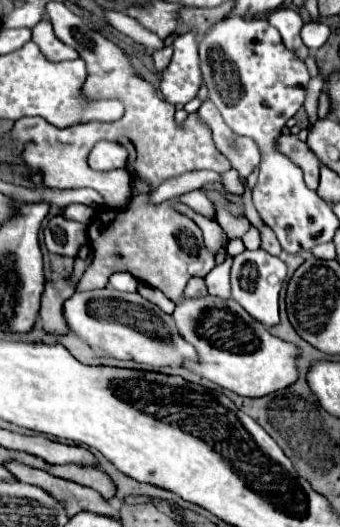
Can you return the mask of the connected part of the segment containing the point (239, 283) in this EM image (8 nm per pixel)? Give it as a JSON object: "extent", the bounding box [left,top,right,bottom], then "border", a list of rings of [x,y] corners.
{"extent":[231,250,287,328],"border":[[[245,250],[243,254],[233,258],[231,266],[231,296],[235,302],[239,302],[251,316],[261,322],[265,328],[271,328],[279,324],[279,292],[283,286],[283,280],[287,276],[287,266],[277,256],[267,254],[265,250]]]}

